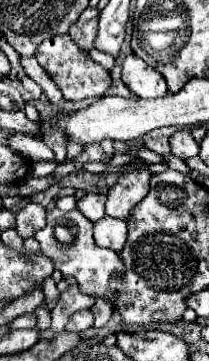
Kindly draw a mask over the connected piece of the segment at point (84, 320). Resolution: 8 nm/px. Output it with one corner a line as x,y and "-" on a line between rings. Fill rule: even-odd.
82,310
82,312
76,312
74,316
70,316
68,324
66,324
66,330
70,332
84,332
88,328
92,328
92,322
94,322
94,316
90,310

